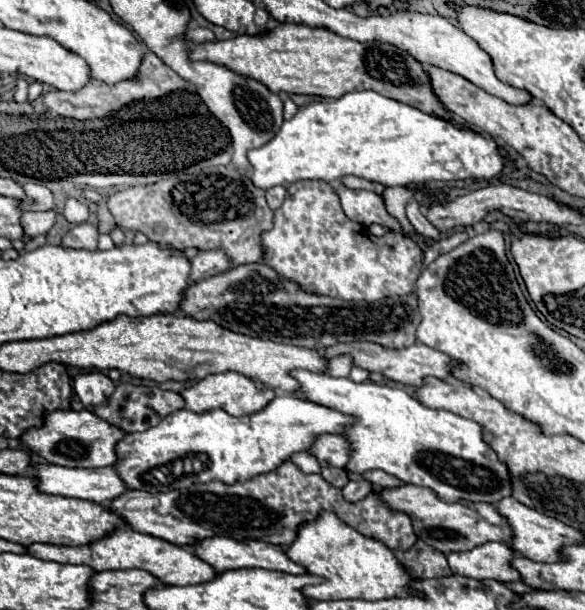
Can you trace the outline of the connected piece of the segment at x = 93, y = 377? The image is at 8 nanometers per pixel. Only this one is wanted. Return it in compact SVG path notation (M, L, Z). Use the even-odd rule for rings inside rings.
M88 371L74 377L74 391L80 397L84 409L90 409L90 405L104 405L114 389L116 385L100 371Z

